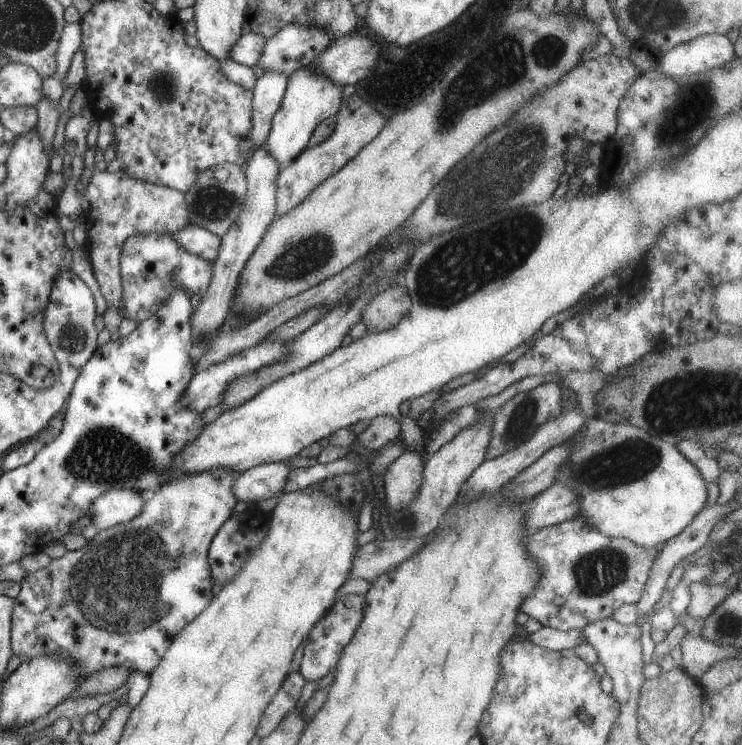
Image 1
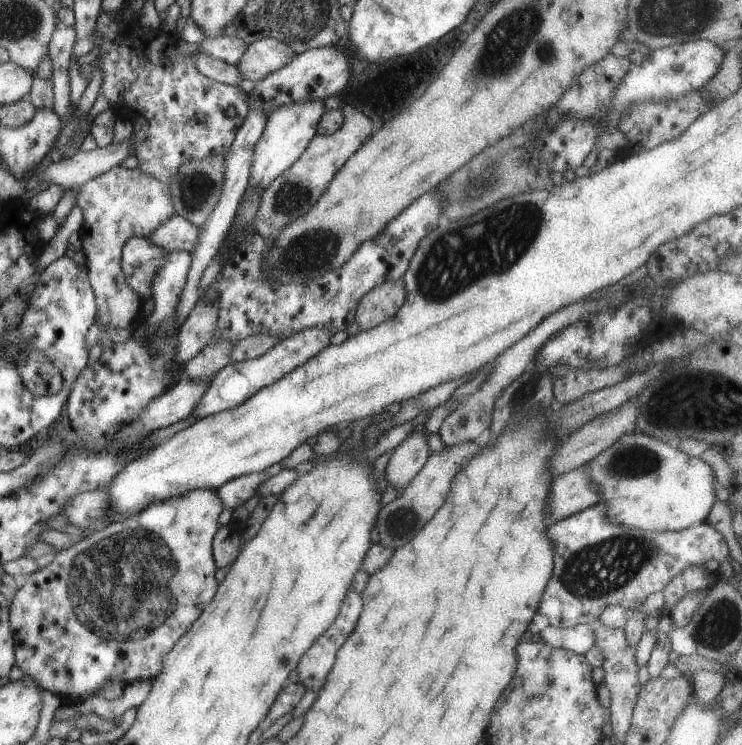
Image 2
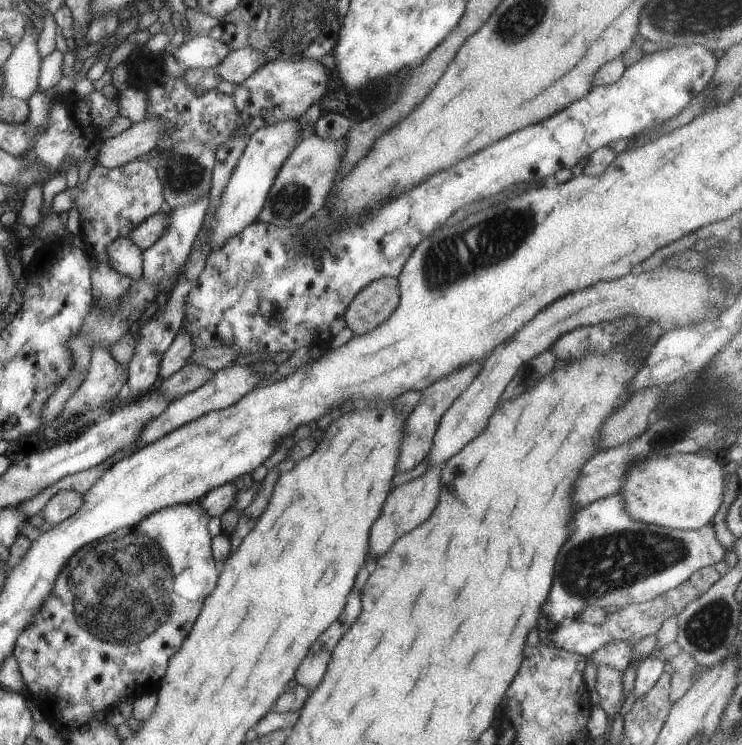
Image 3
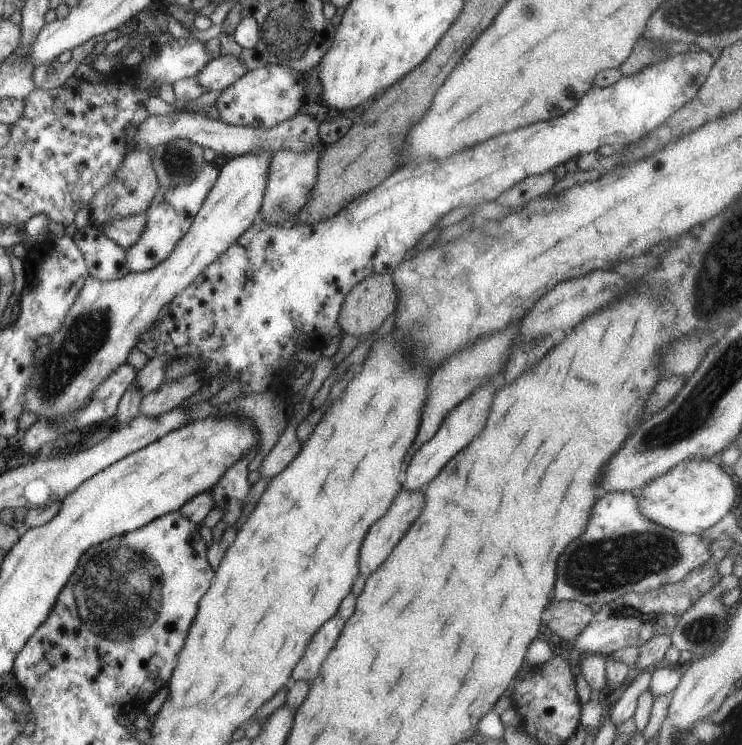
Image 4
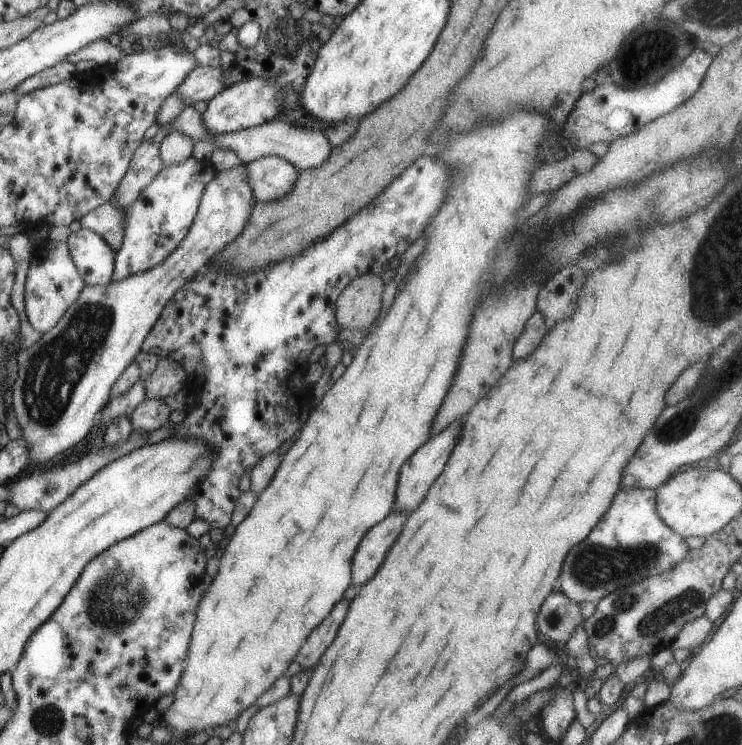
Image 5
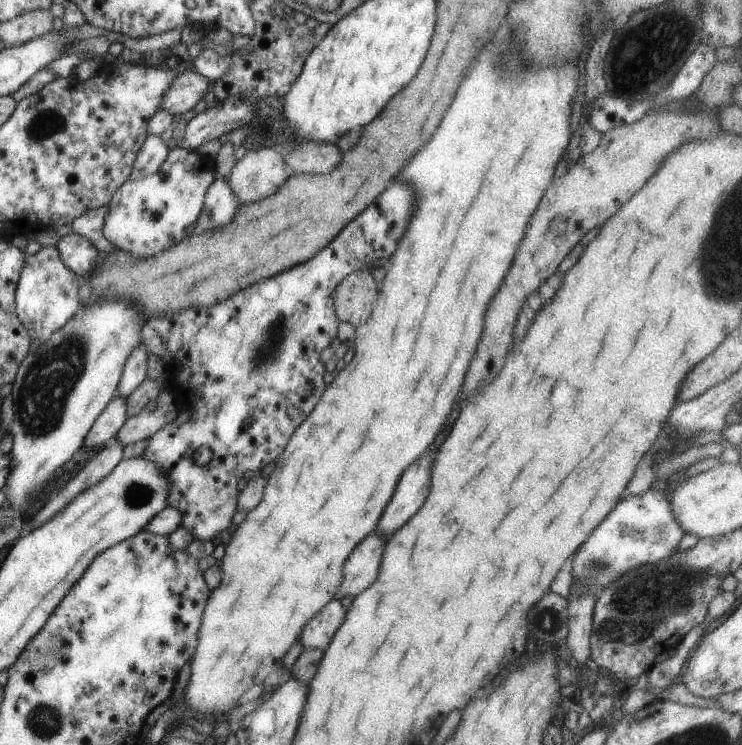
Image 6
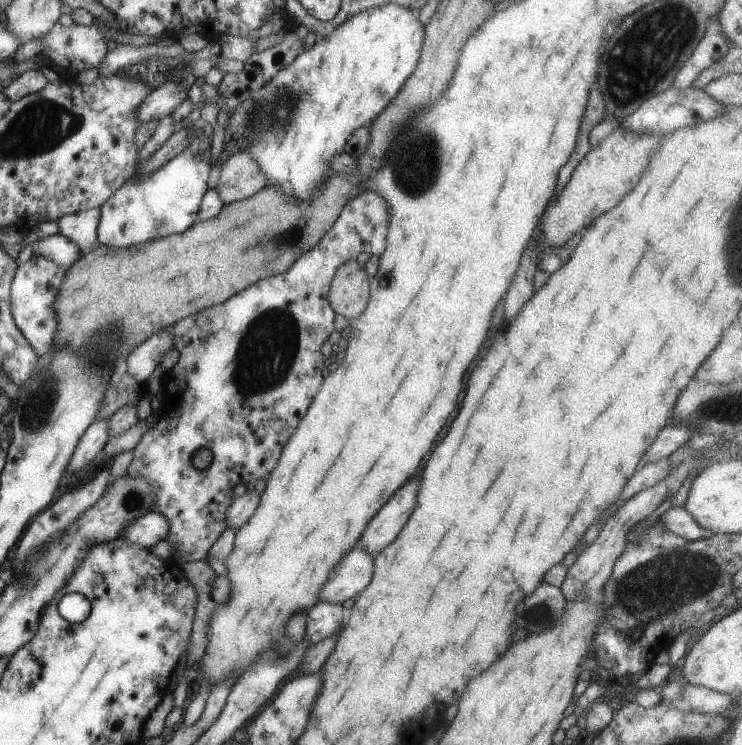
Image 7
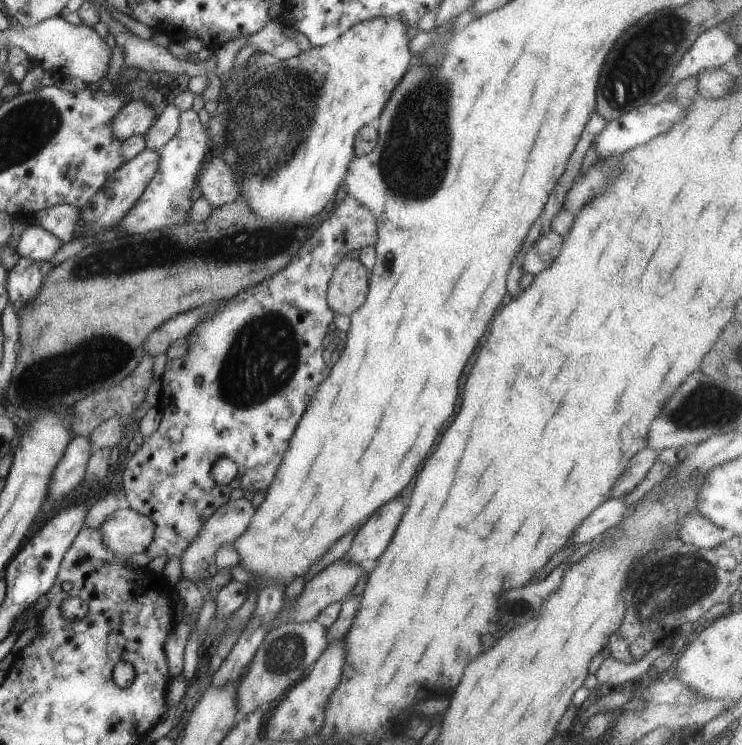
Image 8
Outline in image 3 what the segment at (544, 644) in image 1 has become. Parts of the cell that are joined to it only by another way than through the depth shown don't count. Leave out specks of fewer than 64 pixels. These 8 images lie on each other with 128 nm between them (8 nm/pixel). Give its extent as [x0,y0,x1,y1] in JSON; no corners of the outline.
[551,566,720,658]

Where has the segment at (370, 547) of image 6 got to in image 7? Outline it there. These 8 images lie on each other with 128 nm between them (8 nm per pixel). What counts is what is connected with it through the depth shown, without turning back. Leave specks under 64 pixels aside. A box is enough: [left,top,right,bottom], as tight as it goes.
[318,546,372,604]

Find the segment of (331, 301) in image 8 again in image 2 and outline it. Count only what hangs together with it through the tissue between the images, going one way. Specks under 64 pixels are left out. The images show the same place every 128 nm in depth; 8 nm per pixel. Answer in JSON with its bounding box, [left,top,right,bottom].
[353,278,405,329]

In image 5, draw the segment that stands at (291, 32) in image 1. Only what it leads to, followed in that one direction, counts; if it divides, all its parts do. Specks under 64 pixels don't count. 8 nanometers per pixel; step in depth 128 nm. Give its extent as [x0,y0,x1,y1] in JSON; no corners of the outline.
[176,65,224,105]

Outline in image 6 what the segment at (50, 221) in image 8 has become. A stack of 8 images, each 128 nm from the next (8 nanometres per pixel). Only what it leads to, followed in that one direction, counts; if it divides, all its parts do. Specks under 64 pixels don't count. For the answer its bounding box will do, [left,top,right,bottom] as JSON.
[70,205,119,254]

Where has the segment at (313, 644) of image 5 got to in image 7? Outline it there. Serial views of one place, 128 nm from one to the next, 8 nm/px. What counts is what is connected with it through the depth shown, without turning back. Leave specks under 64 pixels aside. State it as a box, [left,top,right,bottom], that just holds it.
[304,601,341,643]

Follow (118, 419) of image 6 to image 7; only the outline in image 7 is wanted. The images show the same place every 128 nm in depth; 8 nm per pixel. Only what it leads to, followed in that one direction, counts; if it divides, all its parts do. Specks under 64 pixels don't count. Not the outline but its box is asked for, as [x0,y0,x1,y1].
[65,418,108,474]

